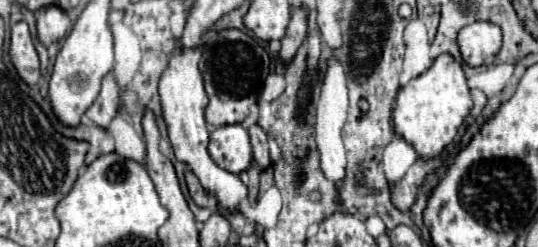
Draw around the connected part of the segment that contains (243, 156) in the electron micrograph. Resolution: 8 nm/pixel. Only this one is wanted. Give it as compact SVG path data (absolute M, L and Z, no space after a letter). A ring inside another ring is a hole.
M230 124L212 130L208 152L220 168L232 174L246 172L252 164L250 138L242 124Z

